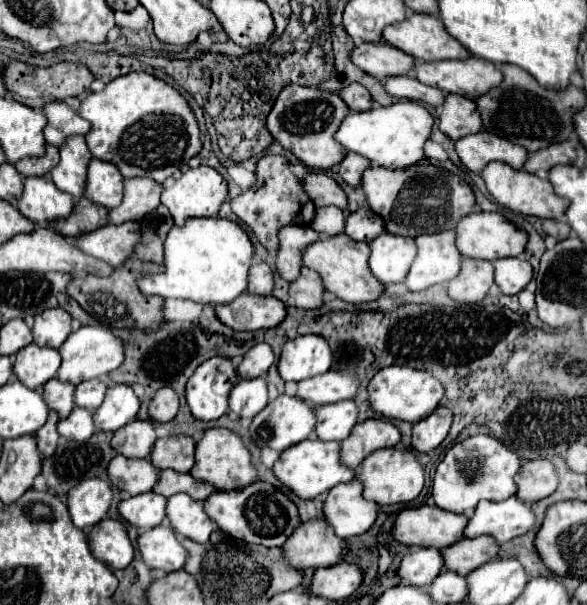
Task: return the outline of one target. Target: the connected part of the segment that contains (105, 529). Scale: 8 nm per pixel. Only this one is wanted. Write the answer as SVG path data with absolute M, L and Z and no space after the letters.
M104 519L96 523L88 535L88 543L92 555L106 561L112 569L124 569L134 559L134 547L124 523L118 519Z

